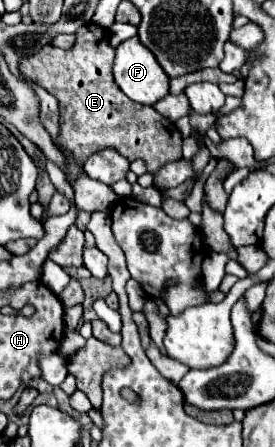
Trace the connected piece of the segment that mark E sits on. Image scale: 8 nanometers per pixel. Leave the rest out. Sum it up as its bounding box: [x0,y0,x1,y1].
[18,23,182,181]

